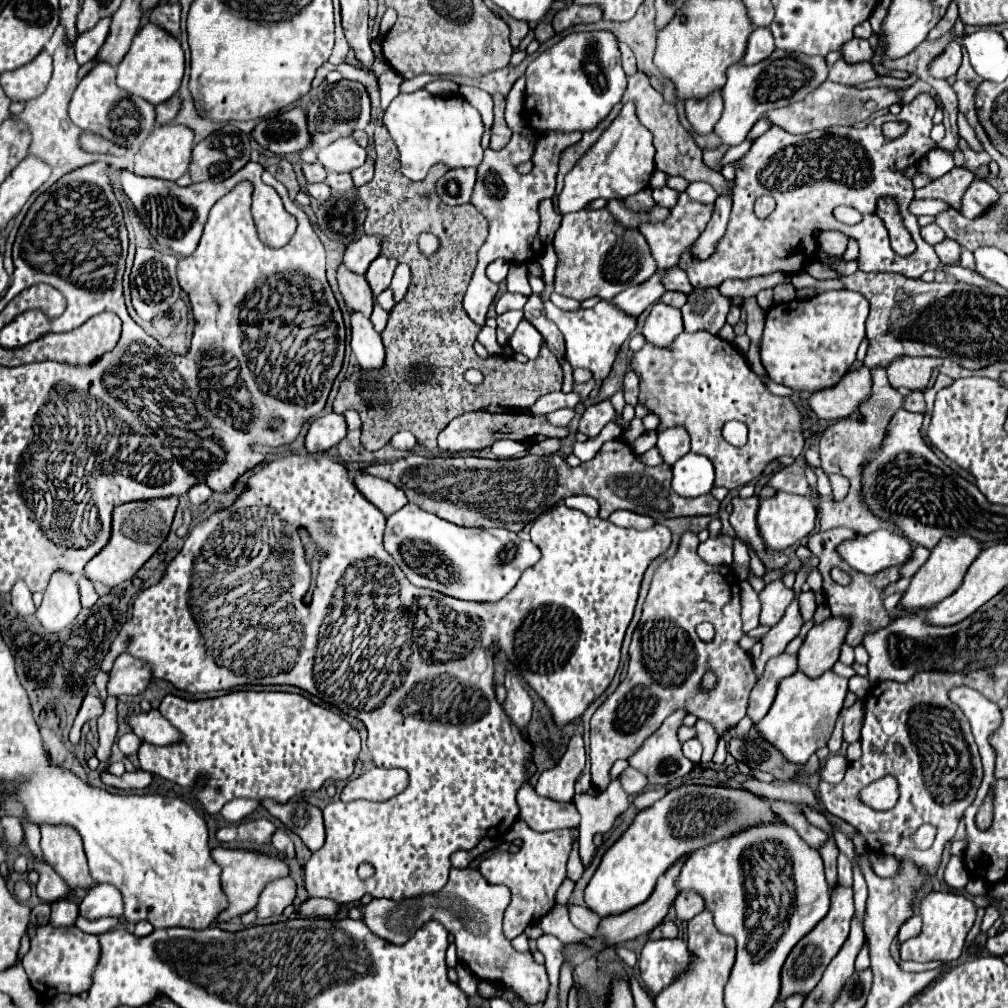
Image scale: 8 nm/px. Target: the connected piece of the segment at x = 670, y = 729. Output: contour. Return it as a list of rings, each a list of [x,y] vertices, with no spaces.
[[[683,710],[671,714],[629,758],[629,766],[645,774],[649,786],[667,786],[669,782],[689,774],[693,768],[693,762],[683,756],[677,740],[677,728],[681,726],[683,716]]]

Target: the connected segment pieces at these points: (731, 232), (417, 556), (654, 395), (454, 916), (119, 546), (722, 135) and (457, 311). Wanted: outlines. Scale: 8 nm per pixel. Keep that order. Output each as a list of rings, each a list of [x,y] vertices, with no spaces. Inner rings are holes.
[[[919,94],[913,102],[903,104],[903,110],[897,116],[879,116],[865,128],[831,126],[825,130],[813,130],[809,134],[791,134],[779,126],[769,128],[753,142],[749,154],[739,160],[733,188],[733,210],[727,232],[719,240],[721,244],[715,248],[713,256],[707,260],[691,258],[689,246],[695,244],[695,240],[705,230],[714,204],[697,204],[683,192],[665,222],[643,222],[639,230],[647,238],[657,266],[673,266],[679,260],[679,266],[687,272],[693,286],[719,286],[727,278],[749,278],[775,270],[789,274],[797,272],[805,268],[807,258],[797,258],[791,254],[799,250],[799,244],[805,236],[817,238],[817,234],[823,230],[841,230],[859,242],[859,270],[867,273],[897,272],[907,278],[919,278],[927,270],[937,270],[939,260],[935,250],[921,238],[917,218],[907,210],[915,188],[911,180],[901,172],[907,166],[917,164],[929,150],[937,146],[929,136],[936,110],[933,96]],[[887,120],[905,120],[909,122],[909,130],[901,138],[889,142],[881,132],[881,124]],[[763,194],[769,194],[777,200],[777,208],[773,210],[771,218],[765,220],[753,218],[753,202]],[[885,196],[897,202],[899,214],[917,244],[917,250],[911,256],[903,258],[891,250],[889,232],[883,220],[877,216],[877,202]],[[839,204],[859,210],[863,222],[855,226],[837,222],[833,218],[833,208]]]
[[[407,504],[387,518],[383,546],[411,584],[475,602],[501,600],[517,584],[523,570],[541,558],[533,542],[523,542],[507,528],[495,528],[493,534],[485,528],[463,528],[415,504]]]
[[[681,332],[669,348],[659,348],[659,346],[647,342],[641,350],[633,352],[631,370],[641,378],[639,404],[645,406],[651,414],[657,414],[661,418],[661,424],[659,424],[657,432],[663,432],[663,430],[675,428],[675,426],[685,428],[687,434],[691,436],[691,450],[695,454],[707,456],[713,462],[713,466],[715,466],[715,486],[723,486],[727,490],[741,488],[747,482],[755,480],[771,460],[775,460],[779,456],[797,458],[803,450],[805,438],[801,434],[801,414],[795,408],[795,404],[789,398],[775,396],[775,394],[767,392],[761,378],[747,364],[745,354],[735,344],[723,340],[715,334],[709,334],[709,332],[693,332],[693,334]],[[679,360],[687,360],[687,362],[691,362],[691,366],[695,366],[695,378],[691,382],[679,382],[673,376],[673,366]],[[729,420],[739,420],[739,422],[745,422],[749,426],[749,440],[747,440],[745,446],[741,446],[741,448],[731,446],[721,436],[721,428]]]
[[[451,868],[449,882],[445,884],[443,890],[443,900],[437,894],[419,896],[413,900],[407,898],[399,902],[373,898],[369,904],[361,904],[359,910],[369,930],[393,944],[405,944],[415,934],[415,930],[419,930],[425,922],[437,920],[453,934],[459,960],[467,964],[475,976],[483,976],[481,980],[489,980],[489,982],[501,980],[501,984],[513,988],[523,998],[525,1004],[545,1002],[549,992],[549,976],[545,966],[537,964],[529,952],[527,954],[515,952],[511,942],[501,932],[501,920],[509,900],[511,900],[509,888],[489,884],[479,870]]]
[[[157,498],[157,500],[139,500],[127,502],[115,508],[113,512],[113,534],[109,544],[83,568],[83,576],[91,582],[101,582],[109,588],[119,586],[125,580],[131,580],[135,572],[157,552],[157,548],[167,538],[173,516],[177,510],[179,500],[171,498]]]
[[[775,50],[769,58],[765,58],[759,64],[745,66],[741,62],[727,68],[727,84],[723,86],[723,114],[719,122],[715,124],[715,134],[719,136],[721,144],[725,146],[737,146],[741,144],[753,124],[767,112],[775,108],[789,106],[791,102],[797,102],[805,98],[809,92],[813,92],[817,86],[821,86],[827,78],[827,64],[821,56],[801,56],[801,52],[785,52]]]
[[[385,126],[375,128],[373,146],[377,152],[375,176],[369,184],[357,188],[357,198],[365,204],[365,210],[367,210],[364,231],[369,236],[371,234],[381,236],[381,256],[395,258],[397,262],[407,264],[411,268],[411,286],[405,298],[399,304],[395,304],[395,308],[389,312],[387,328],[381,332],[381,338],[387,350],[385,368],[373,370],[373,372],[355,372],[353,376],[345,378],[333,402],[333,412],[347,412],[353,408],[361,414],[361,420],[363,420],[361,444],[367,450],[383,448],[401,430],[409,430],[411,434],[415,434],[421,446],[425,446],[427,450],[435,450],[439,432],[453,418],[467,412],[485,410],[491,404],[517,408],[517,410],[529,410],[543,394],[561,390],[563,372],[557,358],[549,352],[549,348],[545,348],[545,344],[541,348],[541,356],[537,360],[529,360],[527,364],[519,364],[515,358],[505,358],[505,356],[479,358],[475,354],[473,344],[477,338],[477,324],[467,316],[461,300],[477,264],[477,250],[487,238],[487,220],[471,204],[463,204],[463,206],[441,204],[435,192],[435,183],[437,178],[441,178],[449,170],[445,164],[433,166],[425,180],[413,182],[401,174],[399,152]],[[421,232],[433,232],[441,242],[439,250],[431,258],[425,258],[417,248],[417,236]],[[467,368],[481,370],[485,380],[479,386],[469,384],[463,378],[463,372]]]

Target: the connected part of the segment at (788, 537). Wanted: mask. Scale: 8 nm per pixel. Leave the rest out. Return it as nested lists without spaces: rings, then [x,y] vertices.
[[[777,492],[775,496],[763,500],[759,506],[759,512],[757,512],[759,536],[763,538],[767,550],[781,552],[781,550],[797,544],[799,540],[807,538],[811,534],[811,530],[815,528],[815,518],[817,518],[817,512],[815,512],[815,506],[809,496],[795,496],[795,494],[787,494],[787,492]]]

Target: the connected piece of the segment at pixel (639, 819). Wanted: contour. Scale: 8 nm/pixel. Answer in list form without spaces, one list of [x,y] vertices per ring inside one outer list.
[[[681,784],[669,790],[653,806],[639,810],[623,836],[603,854],[599,868],[585,888],[585,904],[599,916],[621,914],[645,902],[657,880],[681,858],[711,842],[761,824],[783,822],[773,810],[773,800],[745,788]]]

